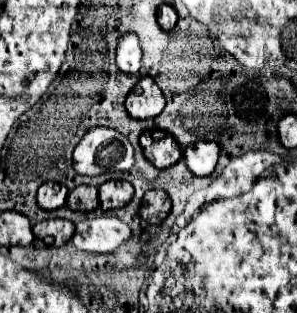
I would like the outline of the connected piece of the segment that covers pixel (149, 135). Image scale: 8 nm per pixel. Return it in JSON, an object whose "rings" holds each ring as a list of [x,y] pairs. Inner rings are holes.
{"rings":[[[150,129],[140,135],[140,145],[144,151],[144,157],[158,169],[166,169],[180,161],[180,147],[176,139],[160,129]]]}

